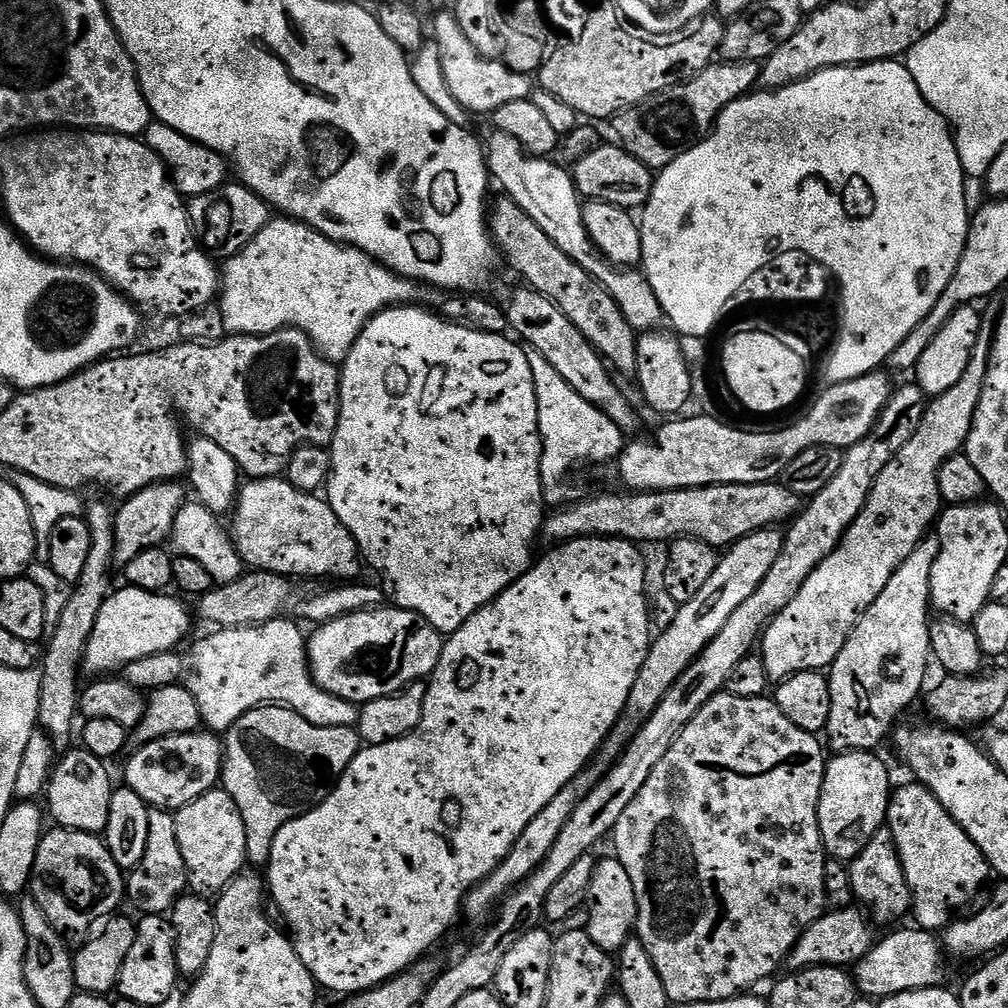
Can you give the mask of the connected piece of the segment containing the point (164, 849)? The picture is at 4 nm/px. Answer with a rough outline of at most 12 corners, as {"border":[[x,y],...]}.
{"border":[[150,811],[142,862],[126,900],[144,916],[171,913],[189,887],[171,811]]}

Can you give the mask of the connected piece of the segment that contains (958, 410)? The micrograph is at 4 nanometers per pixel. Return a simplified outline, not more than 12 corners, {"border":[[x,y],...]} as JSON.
{"border":[[995,311],[962,378],[758,644],[769,681],[832,665],[942,511],[967,445]]}

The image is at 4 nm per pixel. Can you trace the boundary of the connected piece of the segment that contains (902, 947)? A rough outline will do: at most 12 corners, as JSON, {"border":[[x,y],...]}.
{"border":[[919,926],[873,943],[854,965],[859,995],[934,988],[945,953]]}

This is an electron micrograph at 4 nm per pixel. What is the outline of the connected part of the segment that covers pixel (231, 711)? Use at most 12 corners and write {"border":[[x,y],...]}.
{"border":[[295,619],[212,630],[186,656],[205,729],[265,706],[351,728]]}

